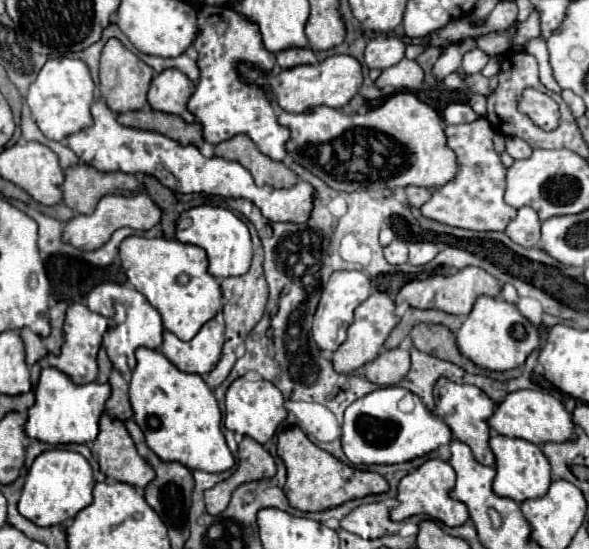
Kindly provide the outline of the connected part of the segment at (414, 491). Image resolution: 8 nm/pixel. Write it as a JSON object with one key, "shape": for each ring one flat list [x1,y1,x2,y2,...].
{"shape":[[429,459,419,469,415,469,413,473,409,473,409,475,405,475,401,479,399,495,397,495,399,507,395,507,391,511,391,519,393,521,403,521,403,519,407,519,411,515,427,513,433,519,445,523,447,527,459,527,469,519,469,513,467,513,465,503,451,497,453,489,455,489,455,471,453,471,453,467,447,461]]}

